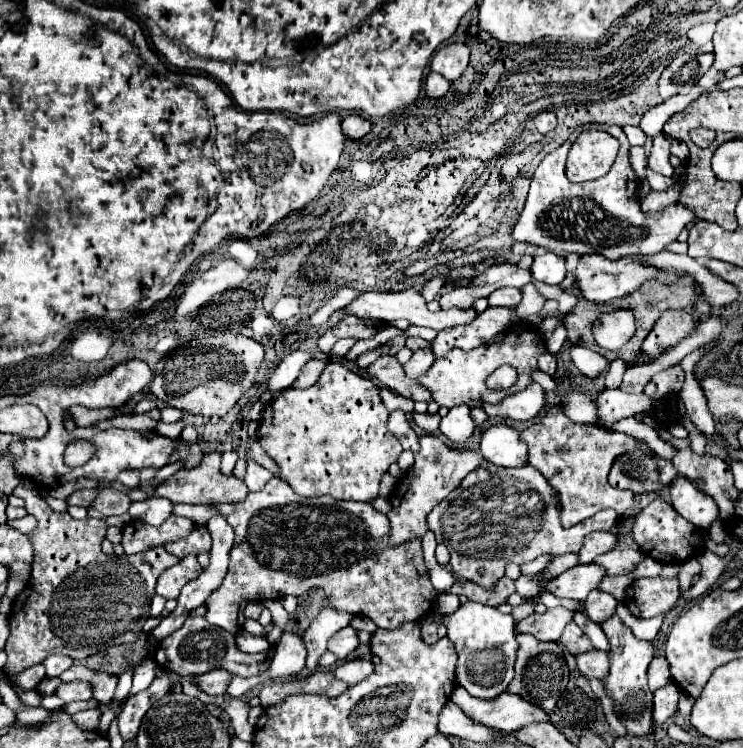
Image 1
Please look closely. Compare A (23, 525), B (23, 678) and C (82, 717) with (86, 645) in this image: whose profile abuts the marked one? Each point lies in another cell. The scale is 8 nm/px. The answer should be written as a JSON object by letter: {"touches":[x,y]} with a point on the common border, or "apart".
{"A":{"touches":[36,525]},"B":{"touches":[24,669]},"C":"apart"}

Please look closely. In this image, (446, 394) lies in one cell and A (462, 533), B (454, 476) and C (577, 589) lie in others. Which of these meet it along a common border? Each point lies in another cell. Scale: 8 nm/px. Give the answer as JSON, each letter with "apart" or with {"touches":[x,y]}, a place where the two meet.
{"A":"apart","B":"apart","C":"apart"}

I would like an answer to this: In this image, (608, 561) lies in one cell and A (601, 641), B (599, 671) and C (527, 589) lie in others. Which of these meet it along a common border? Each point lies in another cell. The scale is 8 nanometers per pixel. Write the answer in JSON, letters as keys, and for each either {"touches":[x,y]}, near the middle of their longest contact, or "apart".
{"A":"apart","B":"apart","C":"apart"}

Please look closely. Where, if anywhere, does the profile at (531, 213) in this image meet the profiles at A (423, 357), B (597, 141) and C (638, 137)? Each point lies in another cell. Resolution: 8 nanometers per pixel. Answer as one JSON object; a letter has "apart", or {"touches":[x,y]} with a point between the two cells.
{"A":"apart","B":{"touches":[565,166]},"C":{"touches":[625,135]}}

